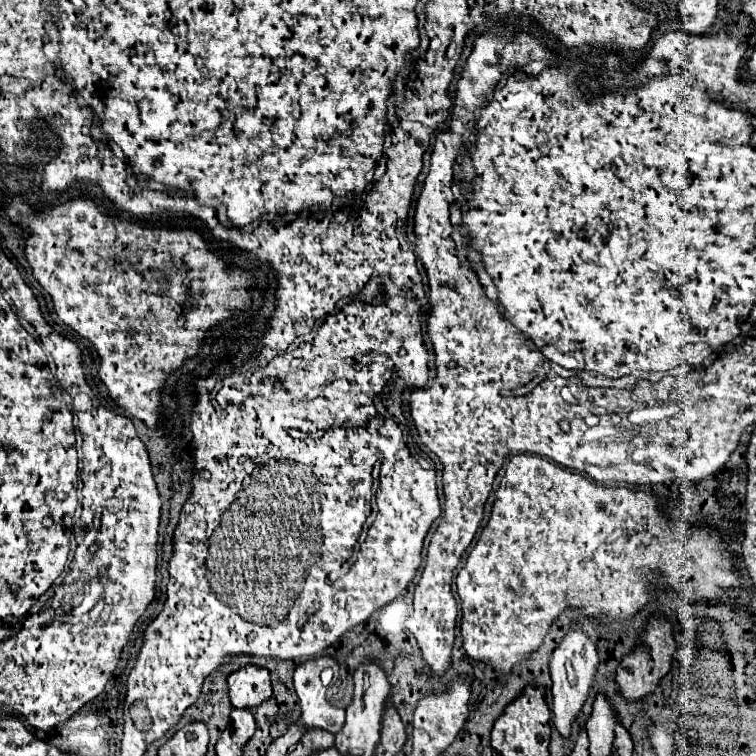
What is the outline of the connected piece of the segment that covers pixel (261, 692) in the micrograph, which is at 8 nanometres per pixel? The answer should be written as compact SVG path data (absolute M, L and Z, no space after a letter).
M245 665L227 677L229 697L235 707L255 707L271 697L269 671L257 665Z

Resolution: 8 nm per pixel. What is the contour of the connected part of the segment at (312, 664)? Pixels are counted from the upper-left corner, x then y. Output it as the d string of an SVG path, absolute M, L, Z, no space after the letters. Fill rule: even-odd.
M317 657L297 665L293 675L293 687L297 691L301 703L301 719L303 727L321 727L329 733L337 733L343 727L345 711L329 705L325 697L325 685L321 683L321 671L325 667L335 669L335 677L339 677L339 665L335 657Z

